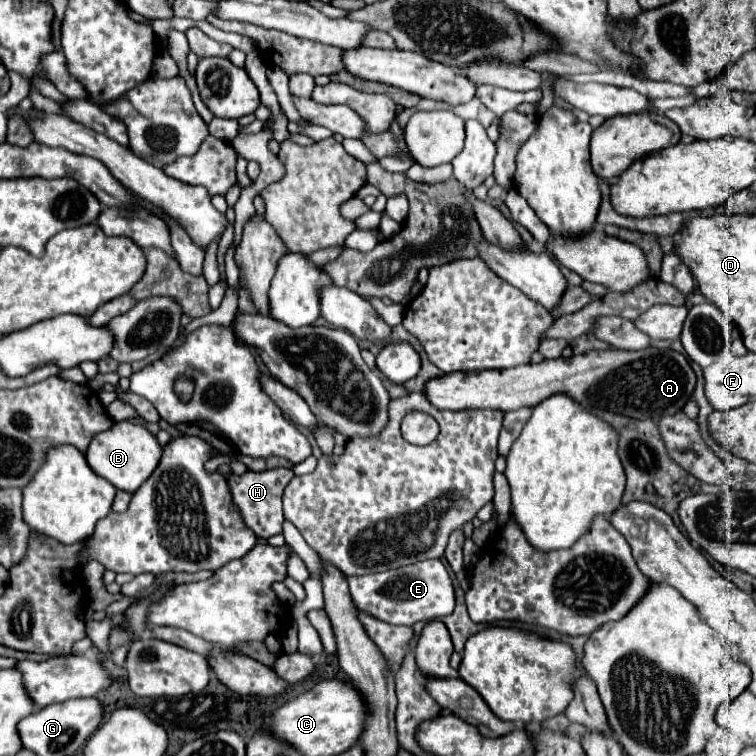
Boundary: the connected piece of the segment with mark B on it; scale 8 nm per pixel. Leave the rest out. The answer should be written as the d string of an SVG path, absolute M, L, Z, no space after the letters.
M128 420L114 422L110 430L94 436L86 452L86 460L90 468L98 476L112 482L118 490L126 490L126 492L136 492L154 472L160 458L162 458L162 446L158 444L158 440L144 426L132 424Z

